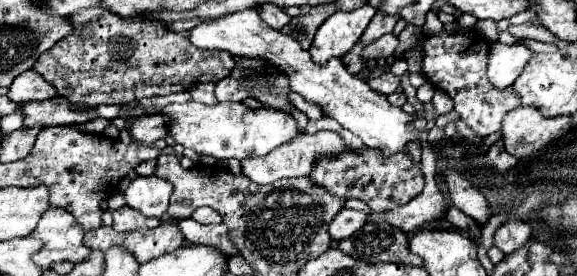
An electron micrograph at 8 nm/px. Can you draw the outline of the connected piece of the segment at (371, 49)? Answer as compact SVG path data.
M390 32L390 34L374 40L370 46L366 46L364 58L370 60L370 58L388 58L388 56L394 56L394 50L398 48L398 42L400 42L398 36L394 32Z

